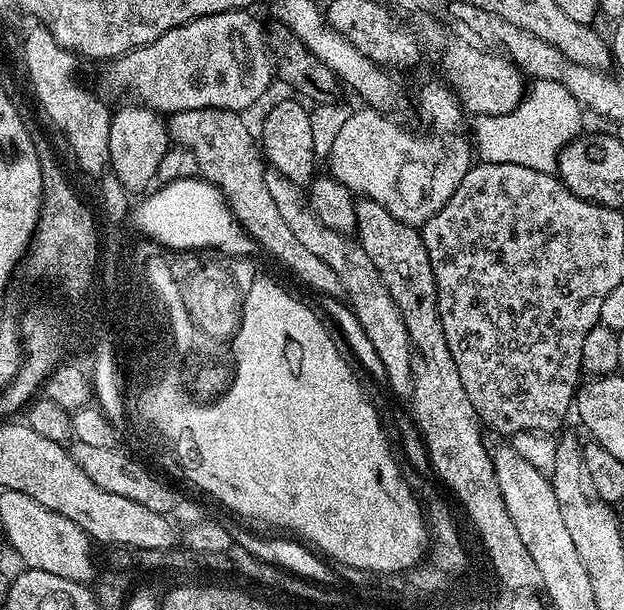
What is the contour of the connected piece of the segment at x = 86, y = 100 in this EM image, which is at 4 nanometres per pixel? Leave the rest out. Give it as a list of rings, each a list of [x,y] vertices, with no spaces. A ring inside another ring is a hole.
[[[35,26],[23,37],[26,58],[23,67],[28,67],[28,76],[32,79],[32,88],[40,99],[46,115],[52,119],[52,124],[68,139],[68,148],[74,159],[80,163],[80,168],[90,175],[100,178],[109,171],[110,165],[110,122],[112,112],[107,108],[86,85],[80,84],[76,77],[78,57],[69,48],[63,48],[43,26]]]

